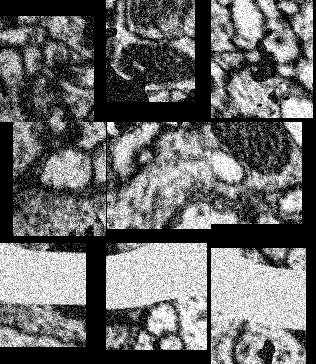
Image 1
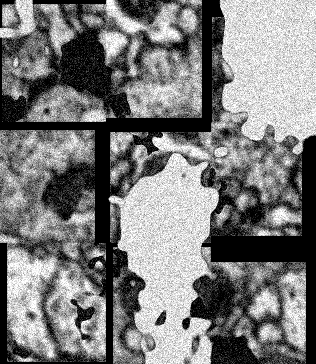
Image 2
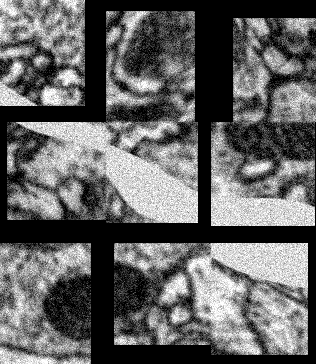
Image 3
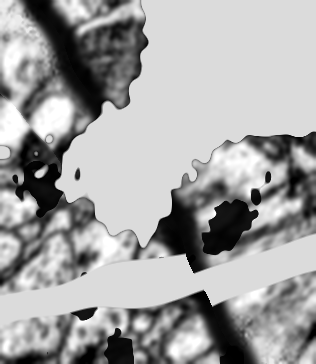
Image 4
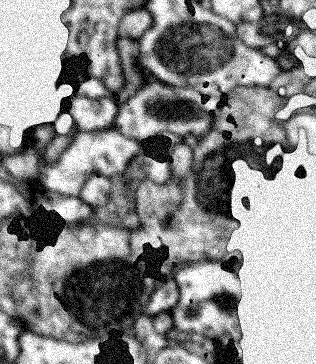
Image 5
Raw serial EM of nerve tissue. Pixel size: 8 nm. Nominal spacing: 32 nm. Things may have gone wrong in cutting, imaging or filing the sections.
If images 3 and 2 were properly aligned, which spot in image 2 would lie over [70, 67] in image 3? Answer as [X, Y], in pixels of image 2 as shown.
[280, 207]

